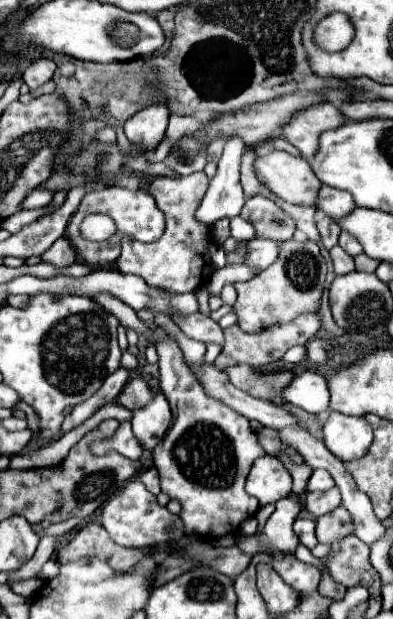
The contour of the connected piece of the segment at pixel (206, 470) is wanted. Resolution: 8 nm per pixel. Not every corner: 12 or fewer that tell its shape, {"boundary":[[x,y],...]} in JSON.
{"boundary":[[153,330],[173,422],[153,450],[187,534],[255,516],[243,486],[265,456],[211,398],[177,340]]}

